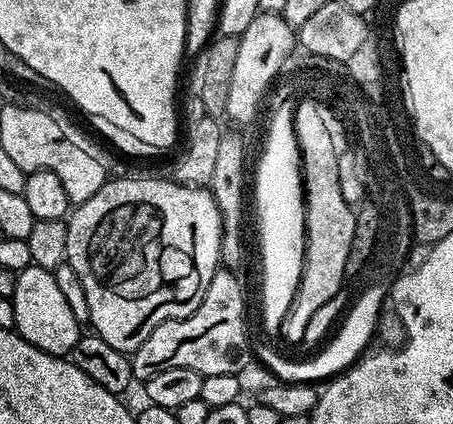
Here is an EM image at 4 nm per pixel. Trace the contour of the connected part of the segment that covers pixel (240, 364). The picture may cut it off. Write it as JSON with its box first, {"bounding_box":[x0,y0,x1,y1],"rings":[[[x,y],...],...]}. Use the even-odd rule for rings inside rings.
{"bounding_box":[130,270,250,382],"rings":[[[230,270],[215,272],[200,306],[191,316],[164,322],[144,338],[130,361],[135,381],[145,382],[152,378],[152,374],[173,370],[176,366],[196,370],[202,377],[245,373],[246,363],[250,360],[250,340],[246,337],[246,296],[242,293],[241,282],[234,275]]]}

